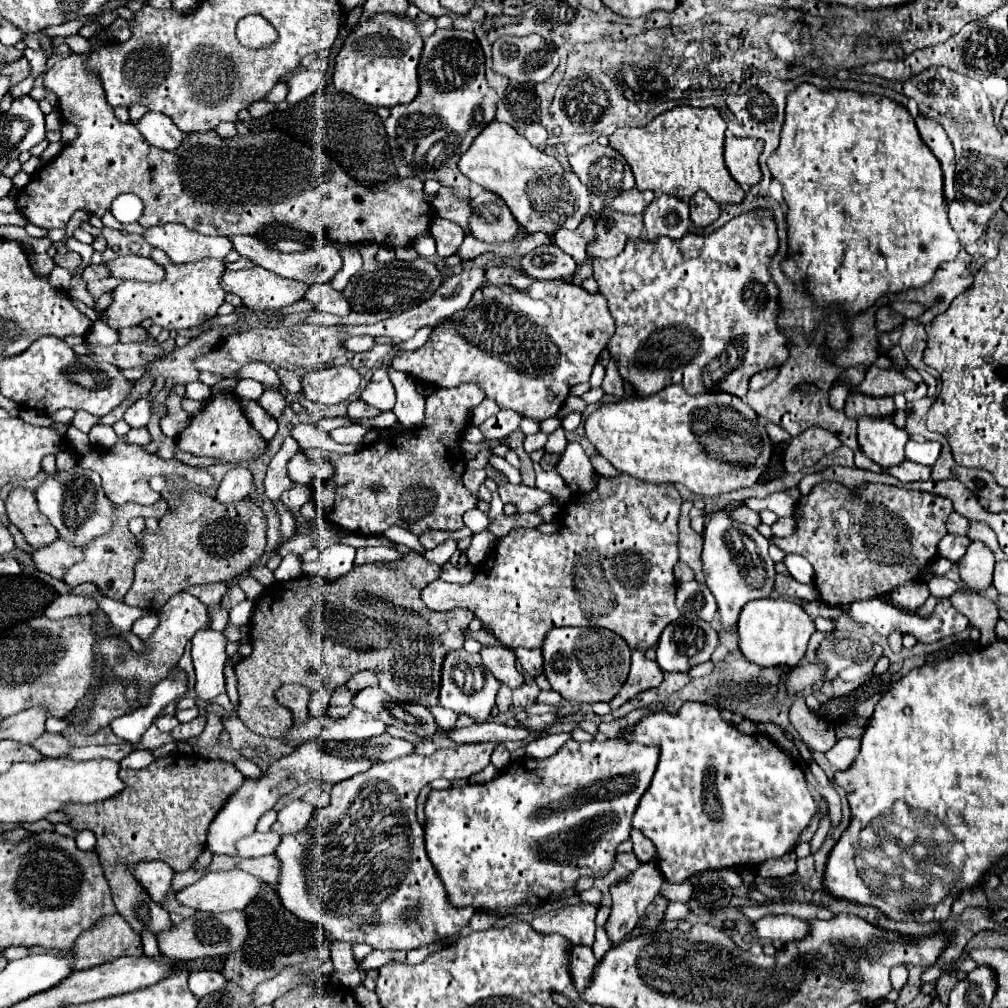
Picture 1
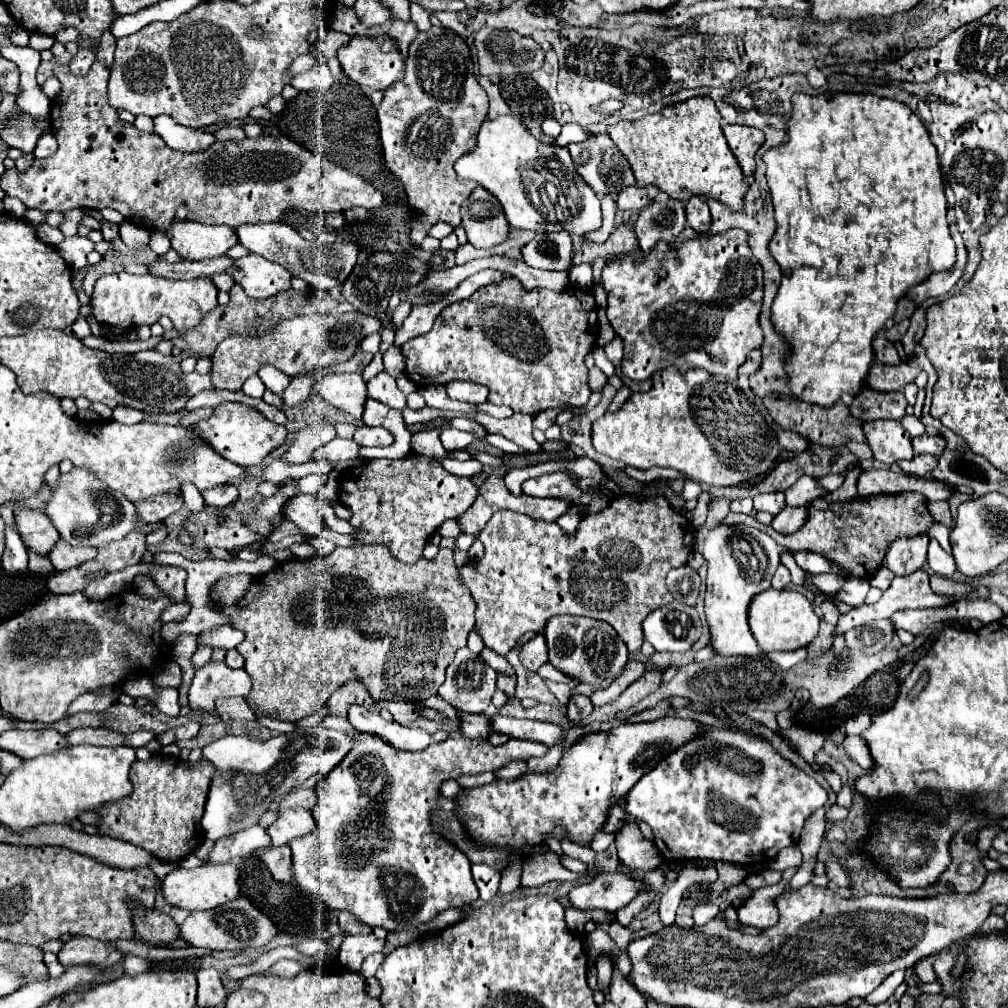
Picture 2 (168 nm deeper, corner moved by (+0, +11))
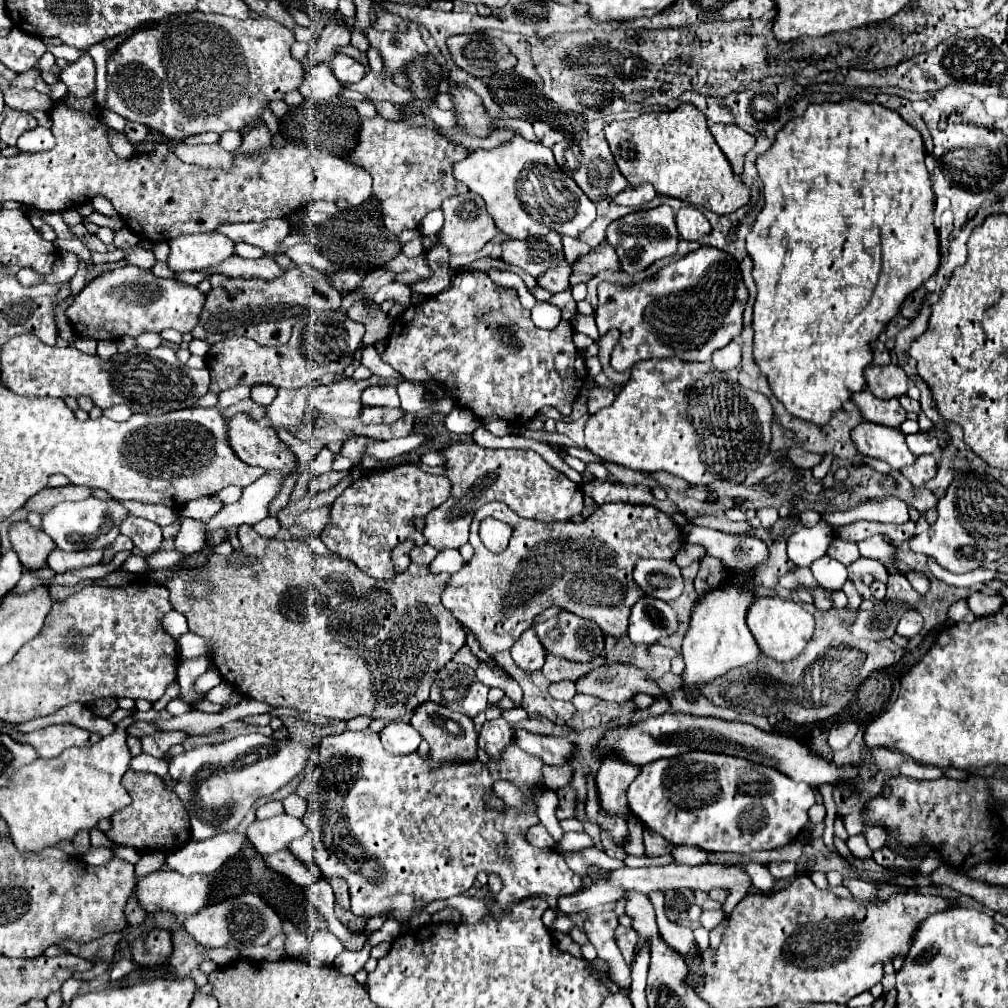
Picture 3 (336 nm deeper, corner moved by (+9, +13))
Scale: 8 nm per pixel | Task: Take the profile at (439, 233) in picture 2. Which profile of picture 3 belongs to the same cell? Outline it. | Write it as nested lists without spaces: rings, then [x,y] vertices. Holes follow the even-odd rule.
[[[436,209],[436,211],[428,213],[428,215],[422,219],[422,223],[420,223],[420,231],[422,231],[422,235],[434,239],[434,237],[440,233],[442,223],[444,223],[444,215],[442,215],[440,209]]]

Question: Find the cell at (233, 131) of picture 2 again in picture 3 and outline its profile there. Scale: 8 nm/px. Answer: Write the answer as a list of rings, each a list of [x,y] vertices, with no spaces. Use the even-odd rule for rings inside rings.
[[[200,133],[200,135],[194,135],[194,137],[186,137],[184,143],[188,145],[198,145],[198,143],[218,143],[220,141],[220,135],[216,133]]]

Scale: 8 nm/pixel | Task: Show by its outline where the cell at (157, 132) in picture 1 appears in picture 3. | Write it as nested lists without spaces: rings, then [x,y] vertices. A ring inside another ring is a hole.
[[[174,143],[174,153],[184,163],[194,163],[204,169],[222,169],[230,171],[234,167],[234,155],[220,145],[194,145],[188,147],[184,143]]]

